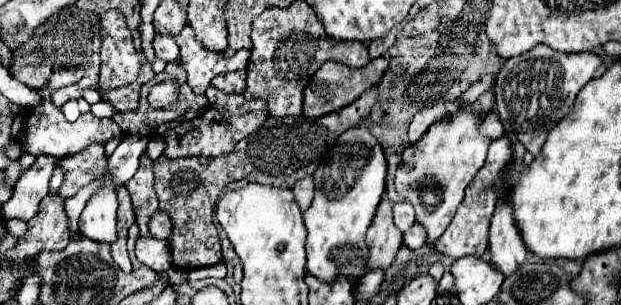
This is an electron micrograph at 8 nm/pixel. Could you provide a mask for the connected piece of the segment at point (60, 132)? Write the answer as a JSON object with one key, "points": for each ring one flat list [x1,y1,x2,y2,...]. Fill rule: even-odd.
{"points":[[76,69,74,71,60,71,60,73,54,73,46,85,44,91,40,91,40,95,44,97,44,105,36,107,36,109,30,109,26,113,26,119,24,119,24,129,20,133,20,139,26,141,26,149,28,153,32,155,52,155,52,157,68,157,68,155,74,155,74,153,80,153,84,151,88,145,92,143,108,143,110,139,122,135,122,129,118,127,118,123,114,123,112,119,98,119,94,117,92,113,82,113,78,121,70,123,64,119,62,111,52,105,51,92,62,87,67,87,80,81,84,76,82,69]]}

